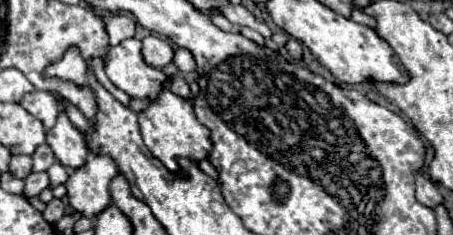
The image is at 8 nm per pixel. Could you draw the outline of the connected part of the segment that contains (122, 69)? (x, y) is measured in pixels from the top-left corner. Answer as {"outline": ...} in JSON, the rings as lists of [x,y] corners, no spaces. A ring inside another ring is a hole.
{"outline":[[[127,39],[123,43],[119,43],[117,47],[111,47],[111,53],[109,53],[109,59],[105,61],[105,73],[107,77],[121,89],[125,91],[129,97],[133,99],[141,99],[141,101],[155,101],[155,97],[159,97],[159,91],[167,89],[183,99],[189,99],[191,97],[191,91],[189,91],[189,85],[183,77],[175,77],[175,75],[167,75],[165,71],[161,69],[155,69],[155,67],[149,67],[145,61],[143,61],[143,55],[141,55],[141,41],[139,39]]]}

